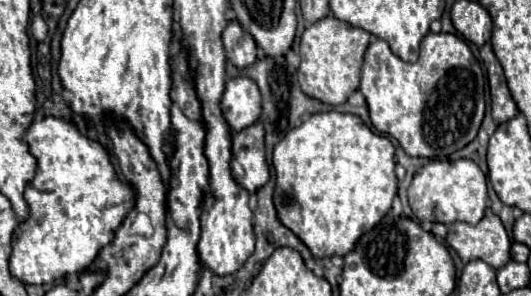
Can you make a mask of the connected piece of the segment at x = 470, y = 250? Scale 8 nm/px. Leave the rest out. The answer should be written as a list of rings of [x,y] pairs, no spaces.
[[[487,213],[477,225],[451,223],[445,241],[459,253],[463,263],[483,259],[493,269],[501,269],[511,259],[511,239],[493,213]]]

